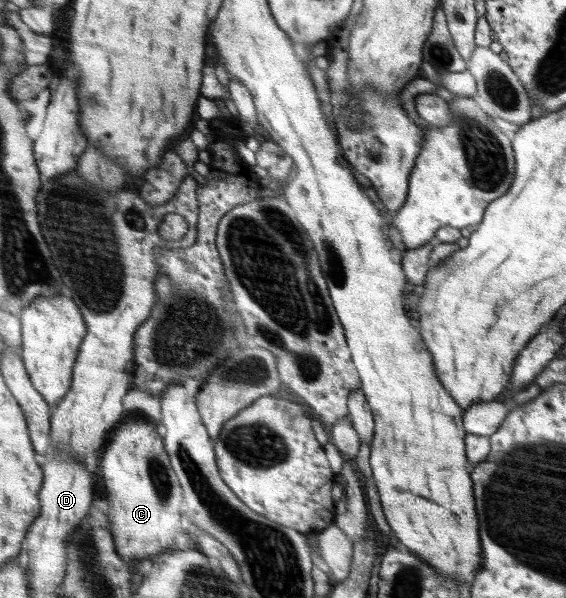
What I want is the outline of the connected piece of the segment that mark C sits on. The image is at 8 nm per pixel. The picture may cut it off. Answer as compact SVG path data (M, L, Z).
M127 421L116 426L111 436L110 444L101 453L98 462L98 473L101 485L105 491L105 498L109 503L106 511L111 527L115 552L121 561L129 565L137 565L140 561L150 560L165 549L175 549L176 536L183 533L185 524L181 517L183 508L183 489L179 484L177 474L170 464L168 453L164 450L163 434L159 424L153 421Z

